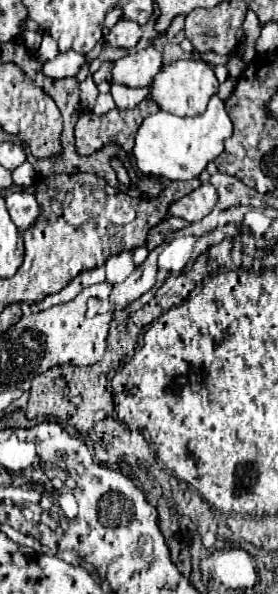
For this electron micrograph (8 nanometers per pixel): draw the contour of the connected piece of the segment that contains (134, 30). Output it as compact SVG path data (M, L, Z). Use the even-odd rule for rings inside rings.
M120 19L112 31L108 33L106 41L112 47L124 47L124 49L134 49L136 43L142 37L142 27L136 21L128 21L128 19Z

